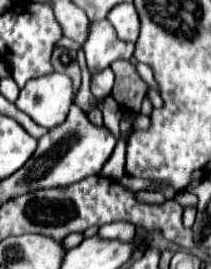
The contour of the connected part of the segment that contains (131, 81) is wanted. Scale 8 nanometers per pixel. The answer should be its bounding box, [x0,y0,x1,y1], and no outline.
[110,60,148,114]

